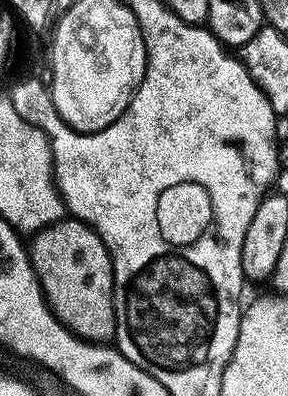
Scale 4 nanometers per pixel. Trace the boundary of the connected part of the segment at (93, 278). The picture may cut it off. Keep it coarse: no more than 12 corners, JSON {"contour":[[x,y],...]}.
{"contour":[[62,219],[28,246],[49,310],[84,341],[117,336],[113,264]]}

